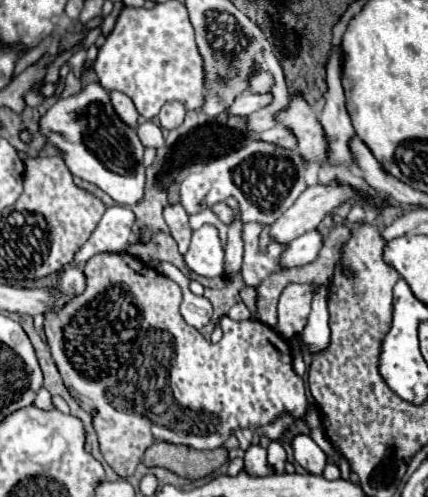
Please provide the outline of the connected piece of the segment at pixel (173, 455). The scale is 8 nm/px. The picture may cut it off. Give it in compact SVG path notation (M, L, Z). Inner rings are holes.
M155 443L147 449L143 463L147 467L163 467L179 477L197 481L227 463L227 449L219 447L213 451L195 451L183 445Z

